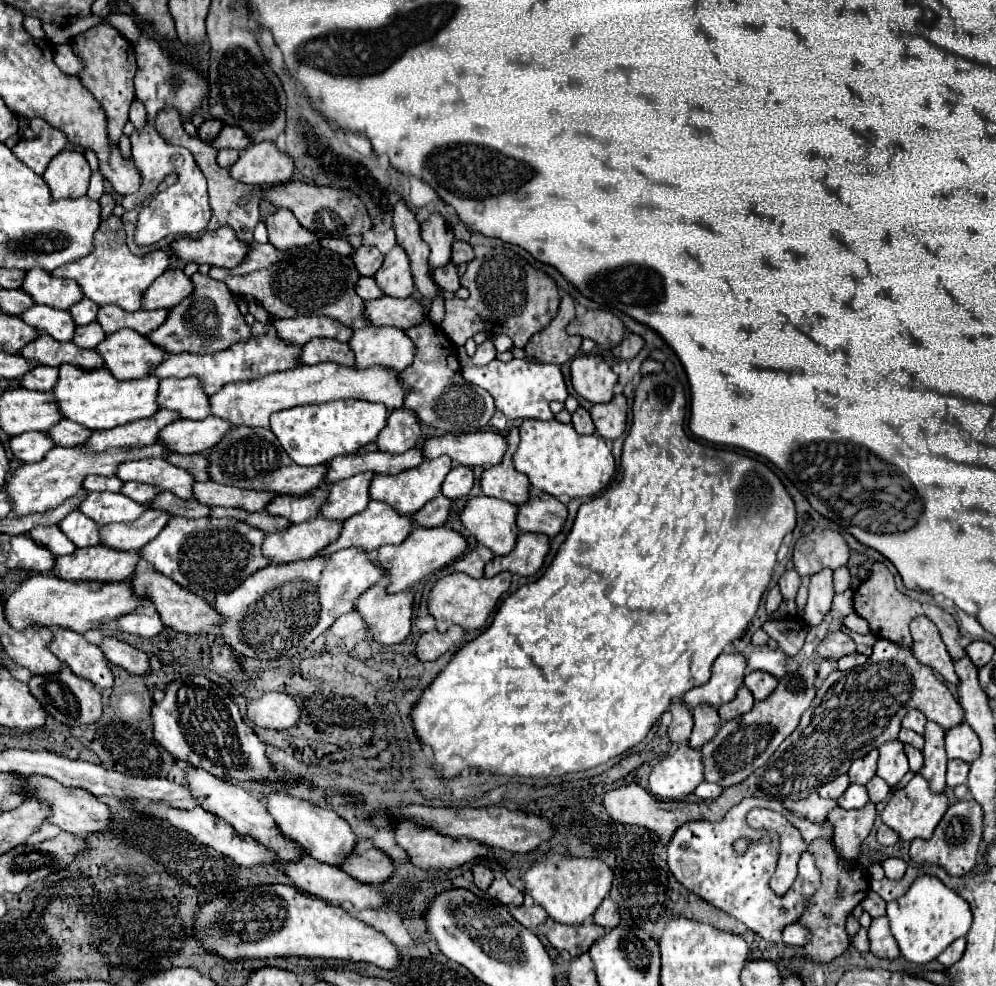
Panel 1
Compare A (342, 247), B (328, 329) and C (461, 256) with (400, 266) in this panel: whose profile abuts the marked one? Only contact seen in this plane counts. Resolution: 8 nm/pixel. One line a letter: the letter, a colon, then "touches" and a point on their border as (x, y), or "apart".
A: apart
B: apart
C: apart

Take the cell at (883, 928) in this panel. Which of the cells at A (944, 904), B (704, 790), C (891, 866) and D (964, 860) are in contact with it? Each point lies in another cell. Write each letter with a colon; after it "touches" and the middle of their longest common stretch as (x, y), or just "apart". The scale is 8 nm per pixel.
A: touches (892, 935)
B: apart
C: apart
D: apart

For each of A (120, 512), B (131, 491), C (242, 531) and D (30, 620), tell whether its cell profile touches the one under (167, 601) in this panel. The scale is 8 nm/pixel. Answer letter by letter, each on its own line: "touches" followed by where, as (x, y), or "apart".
A: apart
B: apart
C: touches (183, 588)
D: touches (132, 592)

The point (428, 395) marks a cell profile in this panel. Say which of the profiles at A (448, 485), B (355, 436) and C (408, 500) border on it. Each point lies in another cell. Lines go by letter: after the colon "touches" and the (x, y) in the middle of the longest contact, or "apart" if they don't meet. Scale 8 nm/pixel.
A: apart
B: apart
C: apart

